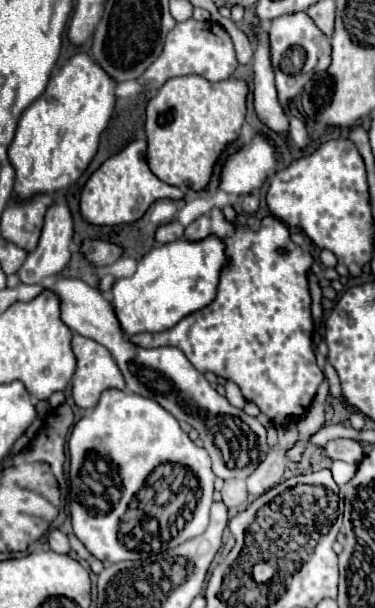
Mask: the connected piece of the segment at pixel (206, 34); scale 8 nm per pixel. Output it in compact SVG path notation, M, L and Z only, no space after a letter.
M189 19L189 21L177 23L171 29L171 33L165 39L163 53L143 73L139 83L145 87L161 87L167 79L181 77L181 75L199 75L199 77L205 77L207 81L223 81L223 79L231 79L237 65L239 63L235 59L233 41L219 23L213 23L213 21L201 23L195 19Z

